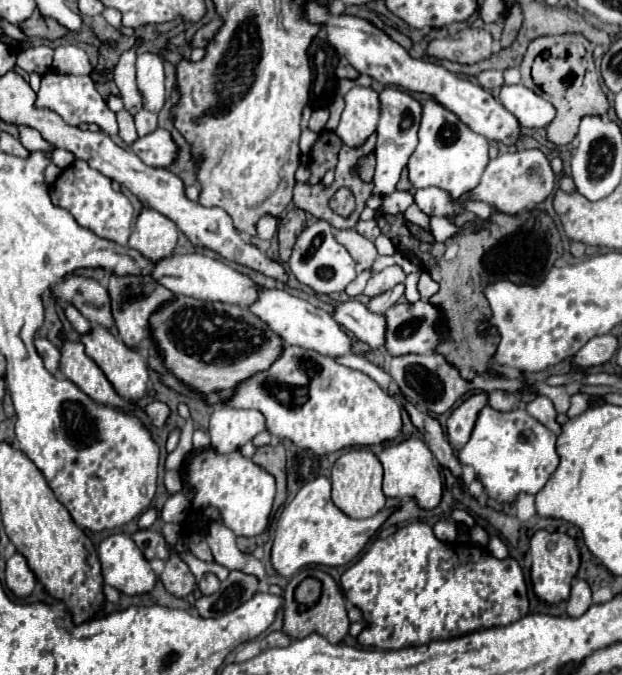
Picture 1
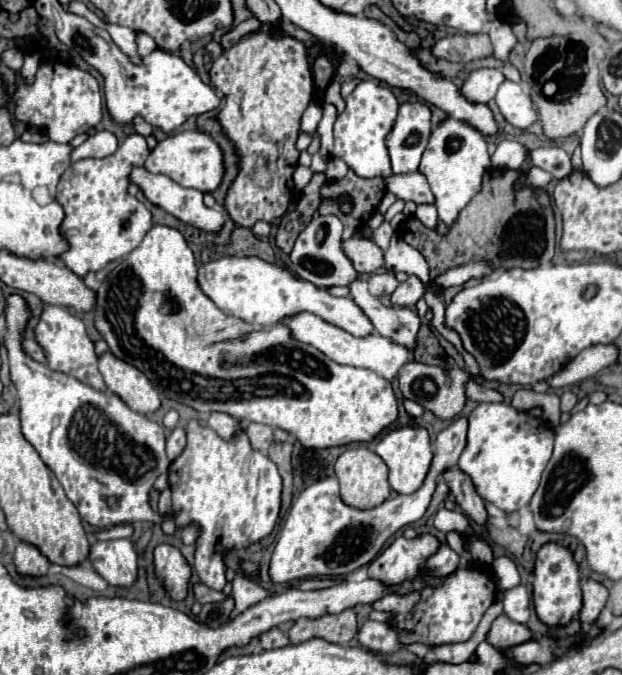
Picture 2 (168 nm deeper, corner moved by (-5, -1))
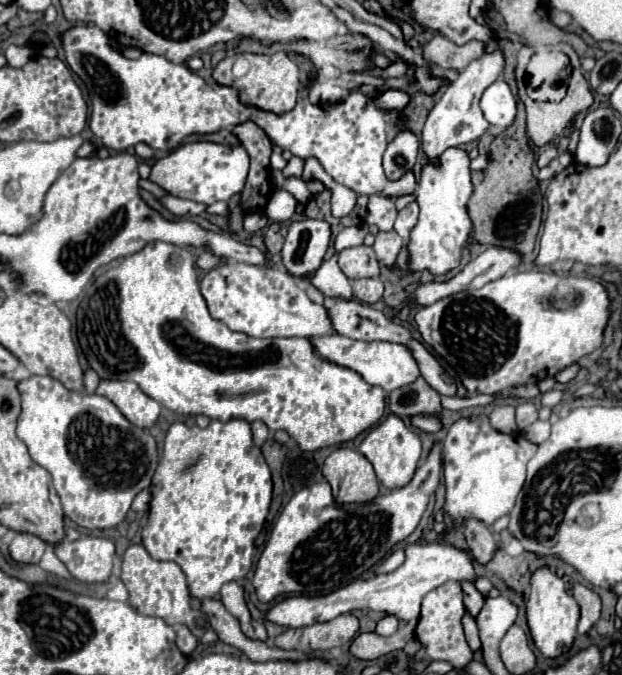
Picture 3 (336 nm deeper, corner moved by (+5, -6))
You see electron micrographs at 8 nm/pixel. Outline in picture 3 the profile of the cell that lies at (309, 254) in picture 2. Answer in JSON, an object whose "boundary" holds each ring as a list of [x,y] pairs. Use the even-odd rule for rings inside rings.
{"boundary":[[[322,219],[292,221],[282,247],[282,265],[296,277],[310,277],[320,267],[330,245],[330,225]]]}

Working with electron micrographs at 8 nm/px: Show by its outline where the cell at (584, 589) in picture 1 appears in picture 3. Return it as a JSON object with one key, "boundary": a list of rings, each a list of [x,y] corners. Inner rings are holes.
{"boundary":[[[576,583],[572,587],[572,595],[580,605],[580,621],[578,621],[578,633],[584,635],[592,629],[592,625],[600,617],[600,597],[586,585]]]}

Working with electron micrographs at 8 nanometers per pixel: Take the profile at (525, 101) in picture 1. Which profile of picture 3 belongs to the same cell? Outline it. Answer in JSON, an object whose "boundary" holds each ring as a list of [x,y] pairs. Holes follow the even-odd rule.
{"boundary":[[[504,79],[494,81],[480,99],[480,109],[486,121],[494,127],[510,127],[516,115],[516,99]]]}

